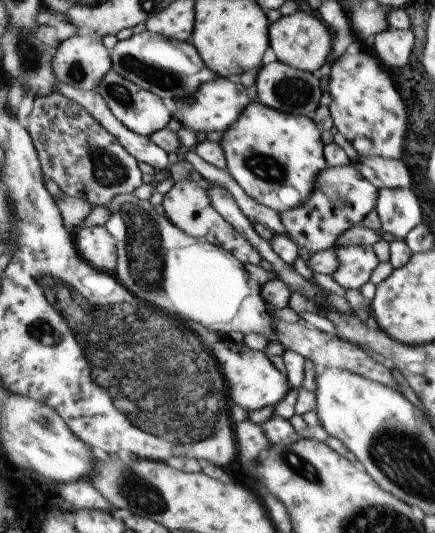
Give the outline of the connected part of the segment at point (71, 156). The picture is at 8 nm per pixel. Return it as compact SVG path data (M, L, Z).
M60 92L35 98L27 117L27 130L38 151L44 177L53 180L65 195L84 199L92 207L105 206L113 198L133 193L144 184L137 158L75 100Z

